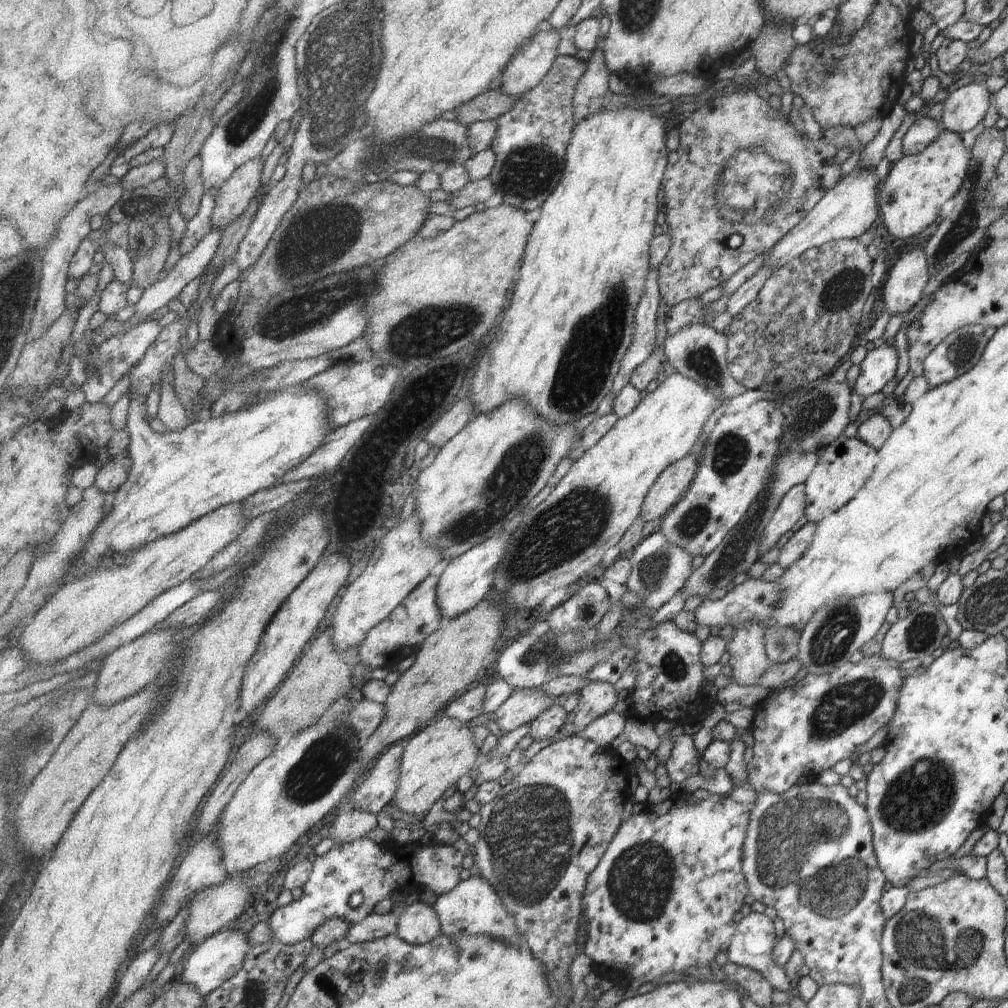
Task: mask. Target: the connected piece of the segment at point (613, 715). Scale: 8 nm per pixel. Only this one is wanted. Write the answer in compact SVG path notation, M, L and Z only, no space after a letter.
M621 708L614 709L591 722L589 728L585 728L581 735L601 746L608 746L619 734L625 732L625 726L627 726L627 718L621 713Z

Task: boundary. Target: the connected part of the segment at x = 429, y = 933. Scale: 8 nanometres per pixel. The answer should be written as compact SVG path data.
M415 901L399 917L398 935L411 944L429 944L442 934L442 920L431 905Z

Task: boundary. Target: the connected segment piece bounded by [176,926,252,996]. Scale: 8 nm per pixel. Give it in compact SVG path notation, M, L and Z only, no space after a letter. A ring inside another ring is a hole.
M230 926L194 946L193 953L176 979L185 982L187 986L195 986L195 990L199 990L203 996L207 996L239 974L251 949L252 945L248 944L247 933Z

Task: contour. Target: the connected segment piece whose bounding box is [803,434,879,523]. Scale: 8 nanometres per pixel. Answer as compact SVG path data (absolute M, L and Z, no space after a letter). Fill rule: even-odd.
M841 434L832 440L822 452L811 470L811 474L803 483L805 491L804 514L807 521L818 523L827 518L830 514L837 512L841 506L851 502L865 482L865 476L861 476L864 469L872 470L876 462L879 461L877 450L869 448L860 440L853 437L846 437Z

